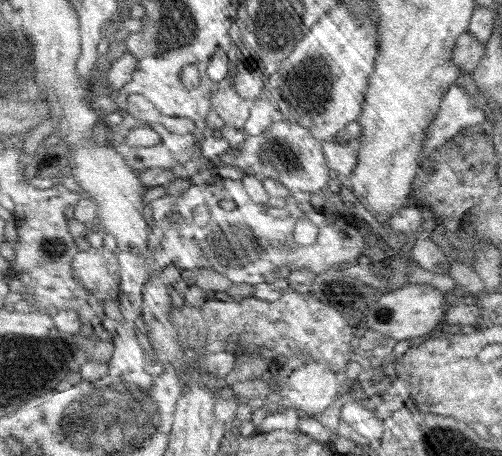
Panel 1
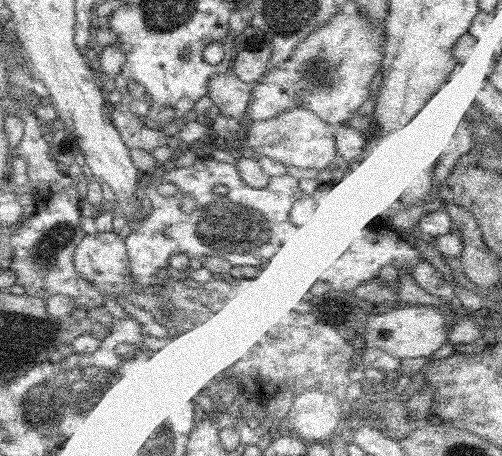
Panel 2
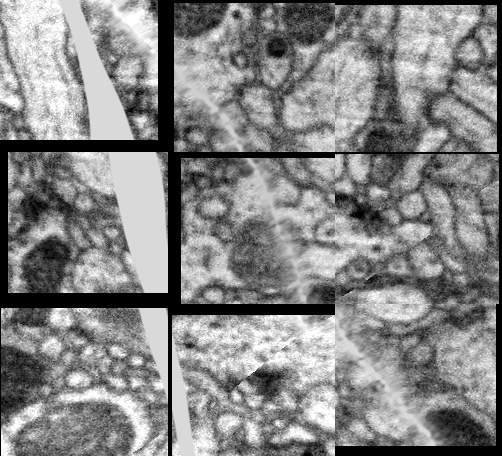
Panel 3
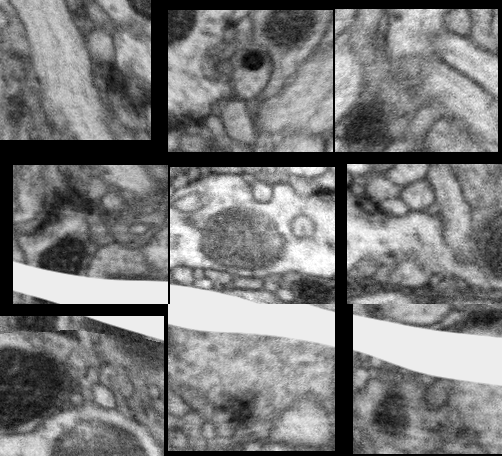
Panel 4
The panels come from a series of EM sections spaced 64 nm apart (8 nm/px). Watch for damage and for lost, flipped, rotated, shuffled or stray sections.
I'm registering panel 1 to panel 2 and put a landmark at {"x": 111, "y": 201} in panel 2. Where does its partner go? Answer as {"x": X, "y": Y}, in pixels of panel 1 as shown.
{"x": 103, "y": 215}

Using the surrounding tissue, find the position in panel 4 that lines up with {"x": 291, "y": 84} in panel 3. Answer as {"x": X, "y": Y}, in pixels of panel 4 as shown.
{"x": 268, "y": 93}

